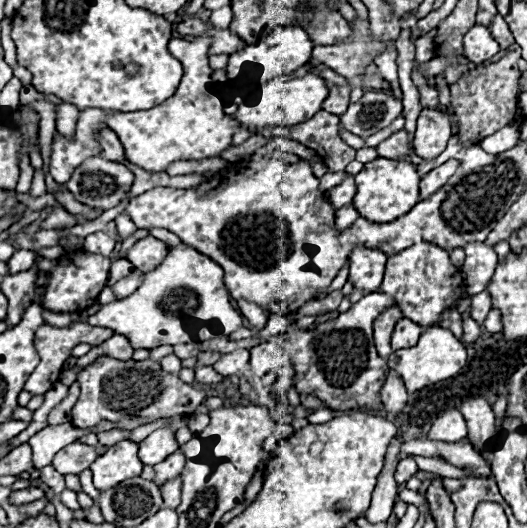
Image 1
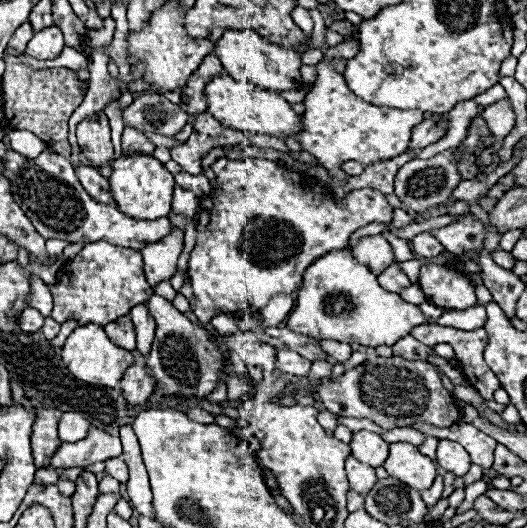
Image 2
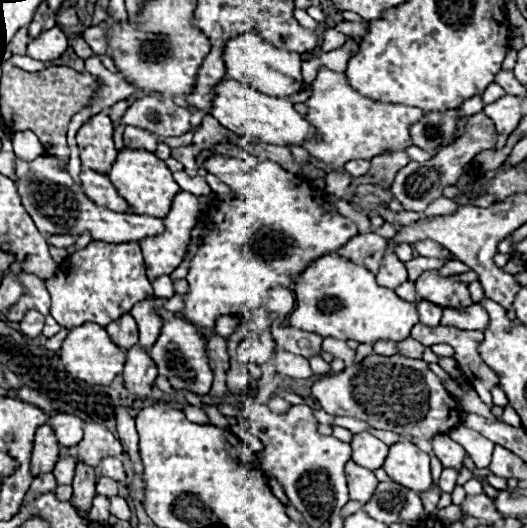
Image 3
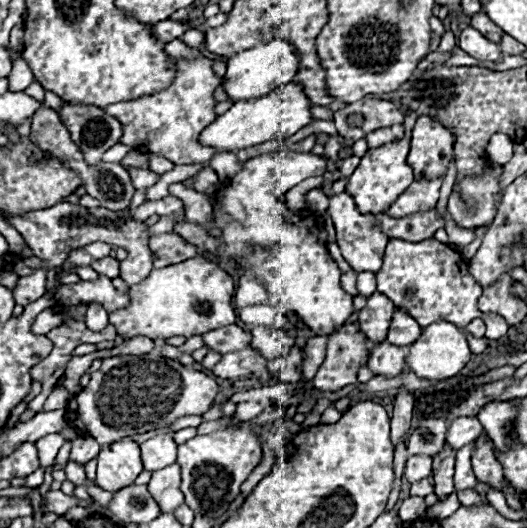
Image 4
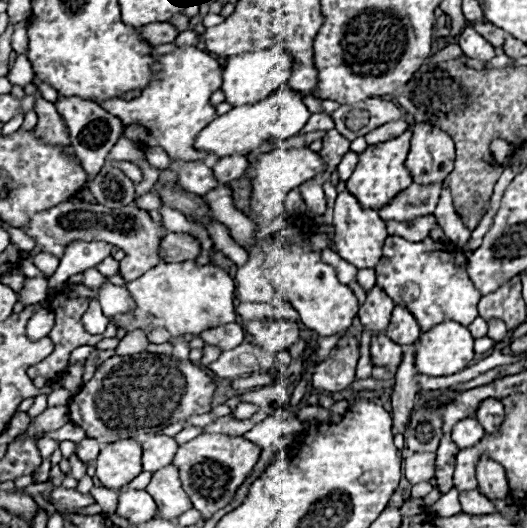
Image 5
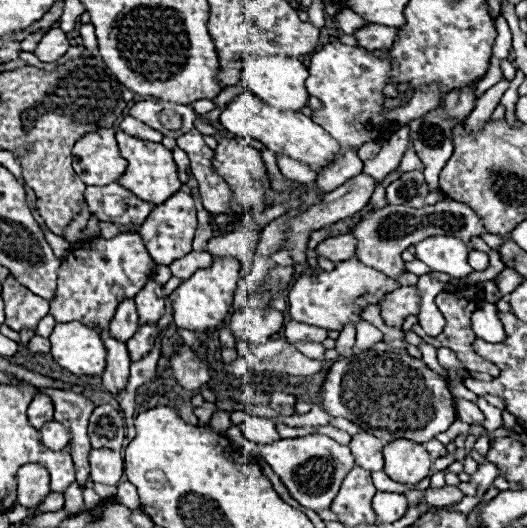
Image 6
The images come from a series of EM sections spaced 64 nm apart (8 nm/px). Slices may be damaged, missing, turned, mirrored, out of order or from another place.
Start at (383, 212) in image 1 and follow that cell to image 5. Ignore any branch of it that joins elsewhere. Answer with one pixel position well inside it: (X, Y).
(380, 176)

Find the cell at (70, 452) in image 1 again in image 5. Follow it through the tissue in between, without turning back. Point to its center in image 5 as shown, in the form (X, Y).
(88, 450)

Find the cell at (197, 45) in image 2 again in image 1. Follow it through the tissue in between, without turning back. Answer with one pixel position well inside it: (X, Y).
(349, 60)

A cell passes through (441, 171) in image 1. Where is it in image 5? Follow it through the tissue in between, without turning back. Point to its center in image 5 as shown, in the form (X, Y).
(418, 201)

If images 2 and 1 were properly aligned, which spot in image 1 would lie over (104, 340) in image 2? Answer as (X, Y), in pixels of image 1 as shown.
(422, 340)

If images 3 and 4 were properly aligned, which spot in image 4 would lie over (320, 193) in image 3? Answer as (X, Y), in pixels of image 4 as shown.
(206, 193)

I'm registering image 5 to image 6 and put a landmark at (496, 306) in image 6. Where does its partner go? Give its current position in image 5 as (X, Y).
(30, 306)

